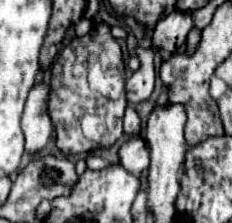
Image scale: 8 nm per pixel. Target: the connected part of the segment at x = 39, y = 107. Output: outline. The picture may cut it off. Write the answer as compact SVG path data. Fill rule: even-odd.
M35 84L29 90L21 118L21 128L25 134L25 150L29 154L39 152L51 138L53 120L49 116L47 102L49 102L49 86Z

